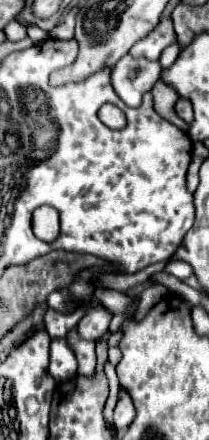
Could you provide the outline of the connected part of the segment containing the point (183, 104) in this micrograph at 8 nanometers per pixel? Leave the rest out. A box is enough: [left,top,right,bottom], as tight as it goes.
[175,98,193,122]

